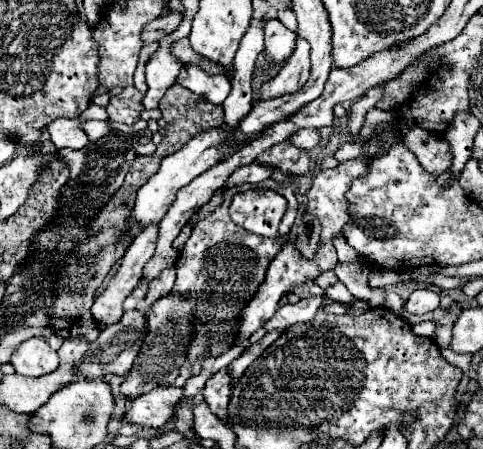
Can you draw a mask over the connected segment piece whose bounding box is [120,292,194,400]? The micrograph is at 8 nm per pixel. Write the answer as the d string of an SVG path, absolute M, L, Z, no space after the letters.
M166 294L164 298L156 300L146 314L146 336L142 342L142 350L136 356L132 370L124 376L124 382L120 386L122 394L126 398L138 398L140 394L146 394L148 390L154 390L158 386L172 386L178 378L180 366L186 360L186 352L190 346L190 338L194 334L194 302L188 300L186 294Z

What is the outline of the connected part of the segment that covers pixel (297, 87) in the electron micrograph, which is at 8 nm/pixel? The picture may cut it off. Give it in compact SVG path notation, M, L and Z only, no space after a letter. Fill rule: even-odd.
M298 38L294 54L286 60L286 64L280 68L280 72L272 80L262 84L262 88L258 92L258 100L272 100L272 98L300 92L310 76L308 58L310 58L310 46L306 40Z

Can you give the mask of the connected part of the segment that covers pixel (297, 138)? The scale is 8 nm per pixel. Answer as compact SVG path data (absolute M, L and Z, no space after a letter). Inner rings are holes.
M298 130L296 134L292 134L290 142L298 148L304 148L304 150L312 150L314 146L320 144L320 132L318 130Z

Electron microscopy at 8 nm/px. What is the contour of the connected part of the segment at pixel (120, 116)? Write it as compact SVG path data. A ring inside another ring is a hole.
M134 86L124 88L122 94L112 96L106 110L108 110L108 118L110 120L120 120L120 122L128 122L130 126L140 119L142 112L142 98L144 94L138 92Z

